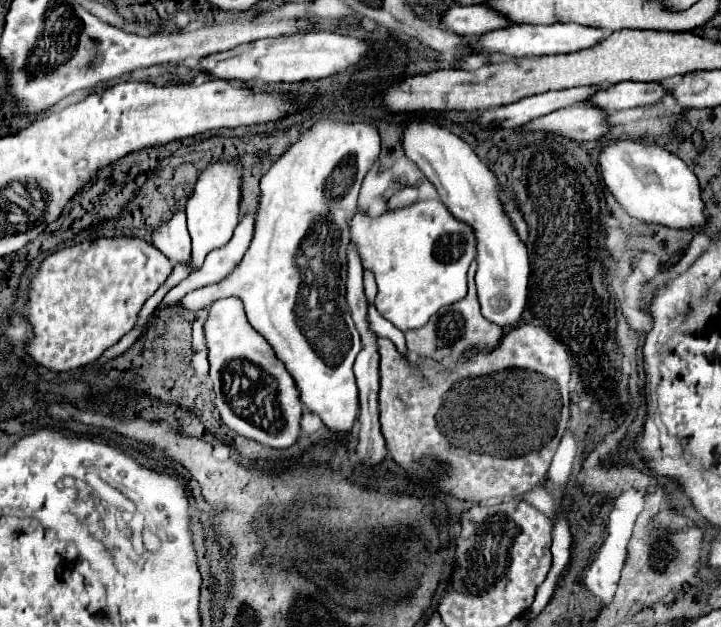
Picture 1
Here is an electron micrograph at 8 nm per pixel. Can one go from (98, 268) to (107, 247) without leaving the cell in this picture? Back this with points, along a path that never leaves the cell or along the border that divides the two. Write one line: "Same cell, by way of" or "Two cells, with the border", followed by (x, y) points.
Same cell, by way of (99, 257)

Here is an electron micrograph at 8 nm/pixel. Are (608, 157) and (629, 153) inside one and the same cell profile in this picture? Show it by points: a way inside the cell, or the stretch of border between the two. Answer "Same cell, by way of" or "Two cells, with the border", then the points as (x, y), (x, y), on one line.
Same cell, by way of (618, 154)

